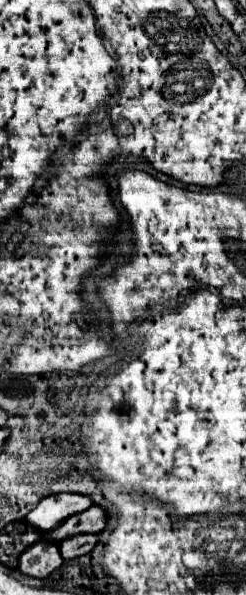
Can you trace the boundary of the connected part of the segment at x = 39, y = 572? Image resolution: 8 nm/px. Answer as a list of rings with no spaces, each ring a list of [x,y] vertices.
[[[39,539],[31,549],[27,549],[19,559],[19,571],[29,577],[45,579],[49,577],[59,565],[63,557],[59,553],[59,545],[49,539]]]

